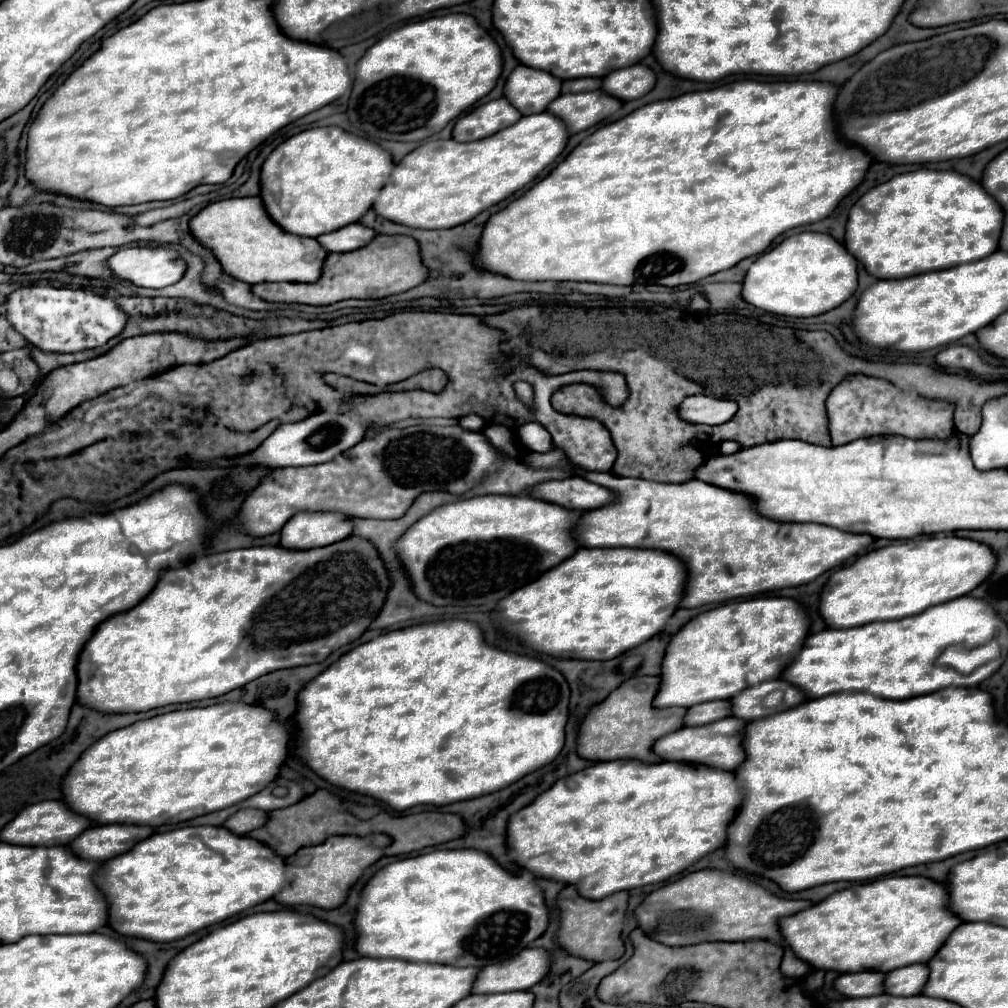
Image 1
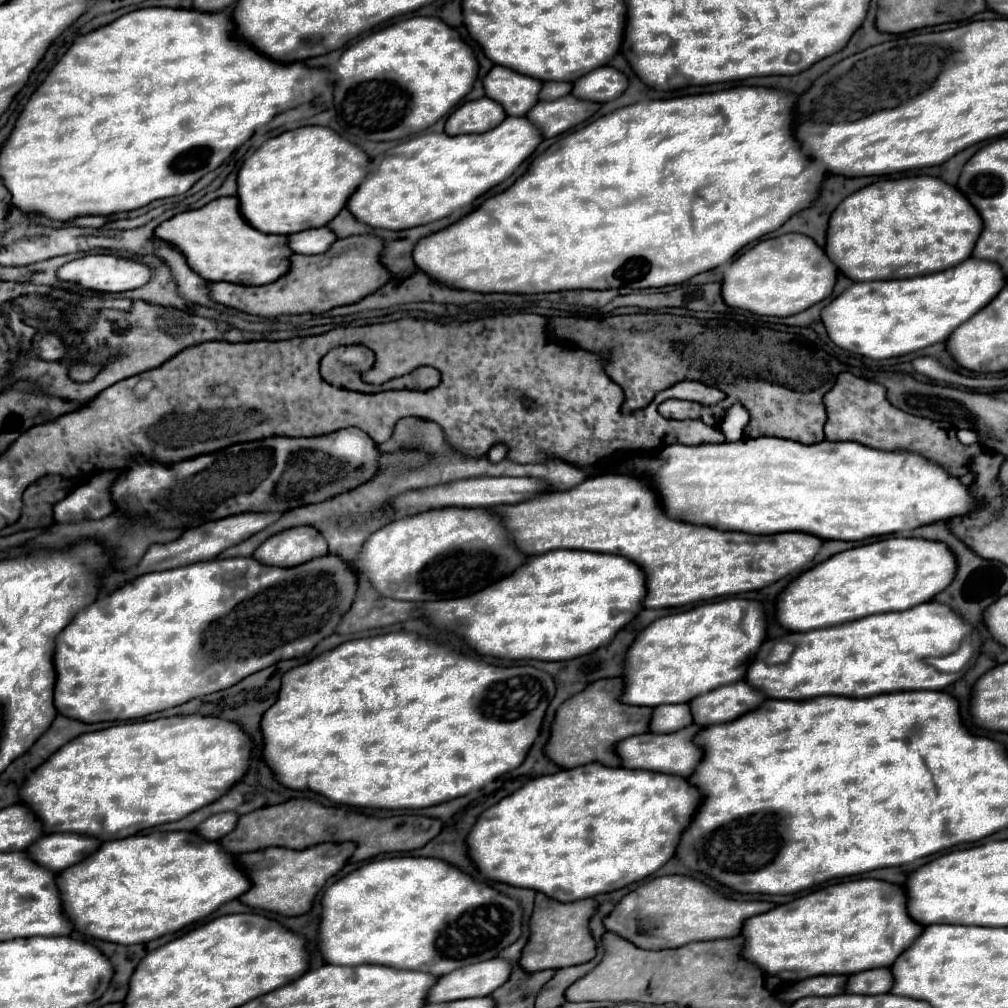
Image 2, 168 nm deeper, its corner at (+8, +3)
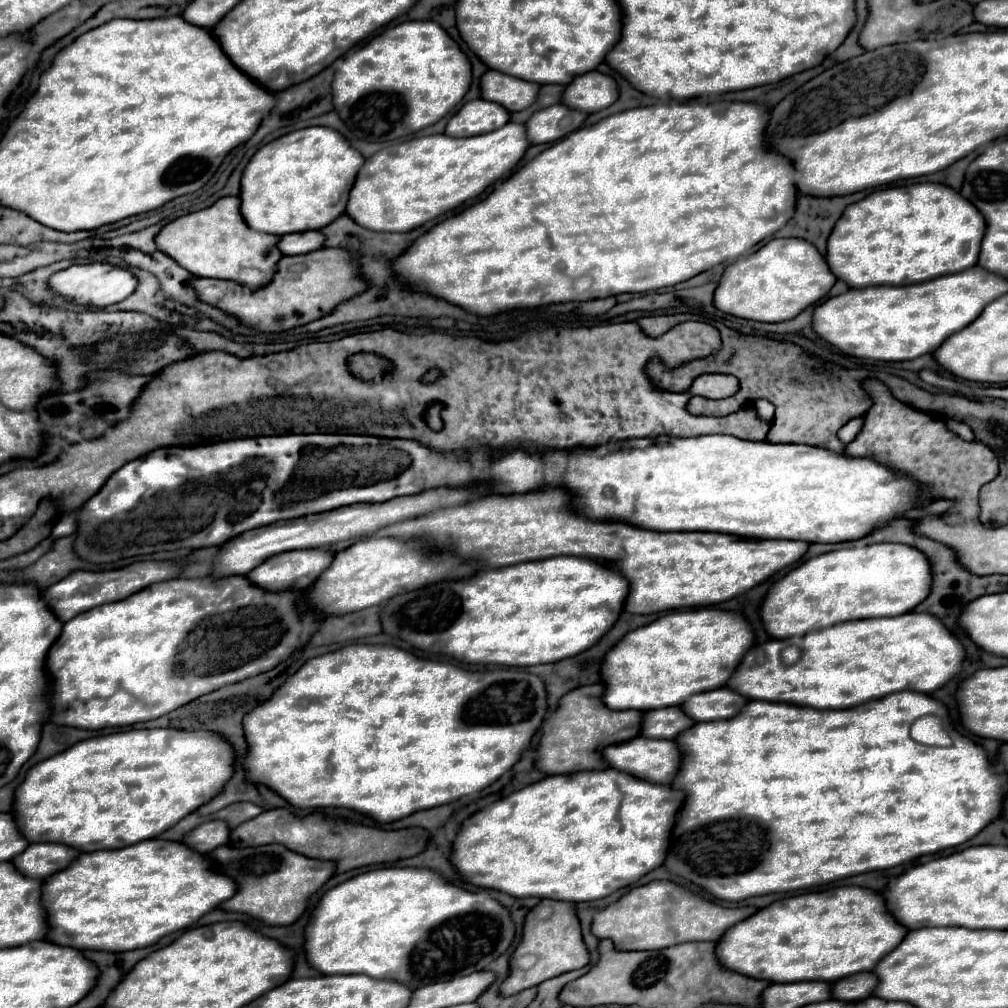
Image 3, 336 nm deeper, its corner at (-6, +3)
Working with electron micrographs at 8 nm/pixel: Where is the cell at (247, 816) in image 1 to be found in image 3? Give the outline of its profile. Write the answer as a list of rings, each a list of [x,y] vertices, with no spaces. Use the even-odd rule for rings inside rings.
[[[210,820],[194,828],[190,834],[186,834],[184,844],[202,854],[208,854],[208,850],[216,850],[216,846],[228,844],[228,834],[230,828],[224,820]]]

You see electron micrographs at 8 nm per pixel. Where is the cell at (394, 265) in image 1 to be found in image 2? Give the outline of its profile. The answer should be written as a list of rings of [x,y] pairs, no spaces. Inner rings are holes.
[[[370,234],[340,238],[324,254],[292,254],[288,272],[272,284],[238,286],[232,282],[208,282],[210,298],[222,306],[264,318],[282,314],[322,314],[336,306],[354,304],[386,284],[390,274],[378,266],[378,250],[382,250],[382,242]]]

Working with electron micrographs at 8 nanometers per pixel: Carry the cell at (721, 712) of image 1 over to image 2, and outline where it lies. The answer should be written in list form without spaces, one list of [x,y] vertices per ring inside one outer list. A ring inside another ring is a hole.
[[[664,704],[656,706],[650,718],[650,732],[668,734],[678,732],[692,724],[692,714],[688,704]]]

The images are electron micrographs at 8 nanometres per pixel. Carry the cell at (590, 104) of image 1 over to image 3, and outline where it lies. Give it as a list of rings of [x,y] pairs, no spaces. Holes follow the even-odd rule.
[[[554,104],[544,110],[538,110],[526,122],[528,140],[532,144],[546,144],[546,142],[560,140],[570,132],[578,130],[586,120],[586,116],[588,116],[586,112],[572,110],[564,104]]]

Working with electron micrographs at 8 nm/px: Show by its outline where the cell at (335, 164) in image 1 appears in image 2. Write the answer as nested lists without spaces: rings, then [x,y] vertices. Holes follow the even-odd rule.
[[[304,126],[296,130],[288,130],[276,138],[266,140],[252,156],[248,156],[238,172],[238,202],[242,218],[260,232],[266,234],[294,234],[310,228],[320,228],[338,214],[346,206],[346,198],[358,188],[362,182],[362,174],[366,174],[368,156],[354,146],[352,142],[338,136],[334,130],[326,126]]]

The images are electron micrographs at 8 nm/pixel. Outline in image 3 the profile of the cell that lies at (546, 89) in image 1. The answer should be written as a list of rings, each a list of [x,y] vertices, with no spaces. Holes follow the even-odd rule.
[[[488,70],[482,76],[482,98],[502,104],[510,112],[524,110],[534,104],[540,84],[524,82],[512,78],[510,74],[500,74],[498,70]]]

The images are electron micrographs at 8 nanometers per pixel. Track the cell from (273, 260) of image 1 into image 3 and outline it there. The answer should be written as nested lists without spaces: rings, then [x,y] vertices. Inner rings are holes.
[[[234,196],[220,198],[206,210],[168,222],[156,236],[158,248],[194,276],[234,280],[252,290],[266,286],[272,280],[274,268],[284,256],[278,248],[278,240],[280,236],[250,228],[240,214],[240,198]]]

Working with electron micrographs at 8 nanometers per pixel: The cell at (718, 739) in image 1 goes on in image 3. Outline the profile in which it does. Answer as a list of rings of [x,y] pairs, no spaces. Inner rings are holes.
[[[638,736],[634,740],[622,742],[622,744],[606,746],[604,758],[616,770],[628,772],[642,780],[648,778],[648,782],[658,782],[658,784],[670,784],[680,770],[680,748],[676,746],[674,740],[656,740],[656,738]]]

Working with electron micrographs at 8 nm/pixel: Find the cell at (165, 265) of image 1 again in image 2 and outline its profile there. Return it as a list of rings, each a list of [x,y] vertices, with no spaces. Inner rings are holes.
[[[84,256],[58,268],[58,278],[96,292],[126,292],[150,280],[150,268],[130,258]]]

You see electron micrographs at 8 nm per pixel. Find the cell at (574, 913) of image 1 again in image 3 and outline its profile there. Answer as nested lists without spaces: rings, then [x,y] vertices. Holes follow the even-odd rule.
[[[540,900],[536,908],[532,908],[524,922],[524,938],[516,952],[512,954],[512,974],[502,984],[502,994],[516,994],[524,988],[538,986],[540,982],[554,978],[558,974],[584,968],[590,962],[588,948],[582,940],[580,920],[576,914],[576,904],[560,902],[560,900]]]

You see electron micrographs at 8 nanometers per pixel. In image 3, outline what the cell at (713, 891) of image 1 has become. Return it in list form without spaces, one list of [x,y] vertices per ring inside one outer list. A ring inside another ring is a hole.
[[[654,880],[646,886],[632,888],[618,902],[600,910],[592,922],[592,934],[596,938],[610,938],[618,950],[662,950],[684,942],[712,940],[718,942],[732,926],[746,920],[756,912],[750,908],[724,908],[688,888],[670,882]]]

